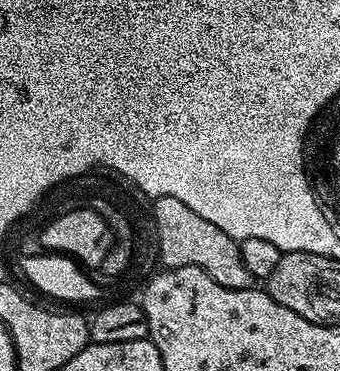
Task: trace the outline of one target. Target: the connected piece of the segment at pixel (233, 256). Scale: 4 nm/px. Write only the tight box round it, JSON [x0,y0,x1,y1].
[153,197,255,290]

